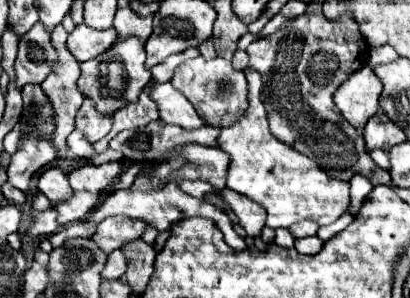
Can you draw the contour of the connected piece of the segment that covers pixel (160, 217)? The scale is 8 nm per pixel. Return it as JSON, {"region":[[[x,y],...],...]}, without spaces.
{"region":[[[171,160],[171,162],[165,162],[157,168],[145,168],[145,172],[135,180],[135,184],[129,188],[129,190],[119,190],[119,192],[113,192],[111,196],[105,198],[105,202],[101,202],[89,216],[87,220],[83,222],[75,222],[75,224],[67,224],[63,228],[59,228],[53,236],[49,236],[49,242],[53,244],[53,248],[61,246],[67,238],[91,238],[97,224],[107,218],[107,216],[115,216],[115,214],[121,214],[121,216],[129,216],[129,218],[137,218],[137,220],[145,220],[147,224],[155,226],[159,232],[163,230],[169,230],[173,222],[177,220],[183,220],[183,218],[189,218],[193,216],[203,216],[203,218],[211,218],[215,220],[215,224],[219,226],[219,229],[223,233],[224,240],[227,242],[231,248],[237,251],[241,251],[247,248],[244,238],[239,236],[234,230],[233,225],[229,217],[223,212],[223,210],[218,209],[213,204],[209,202],[203,202],[203,200],[197,200],[193,196],[187,196],[185,192],[179,190],[177,182],[167,182],[167,184],[161,184],[161,180],[177,170],[181,166],[181,160]]]}

